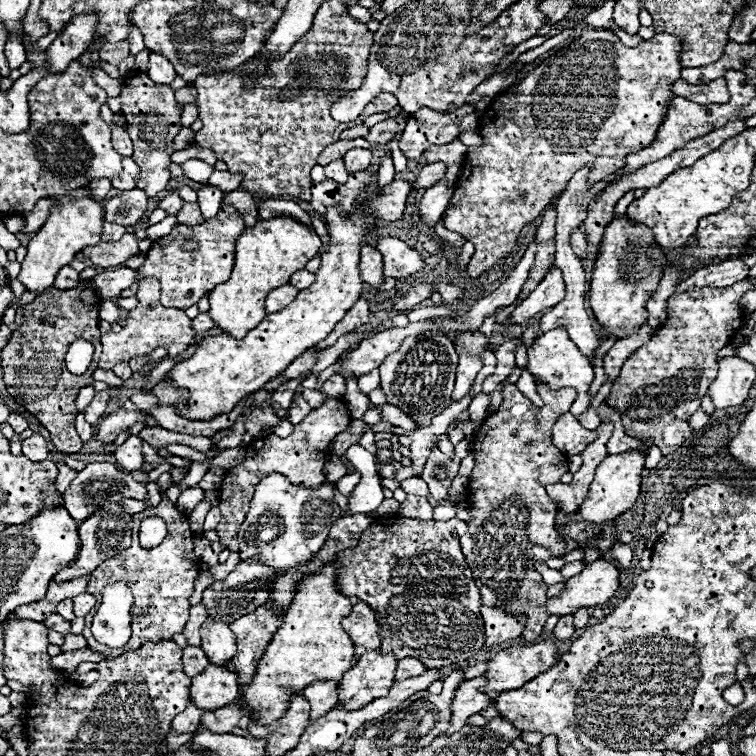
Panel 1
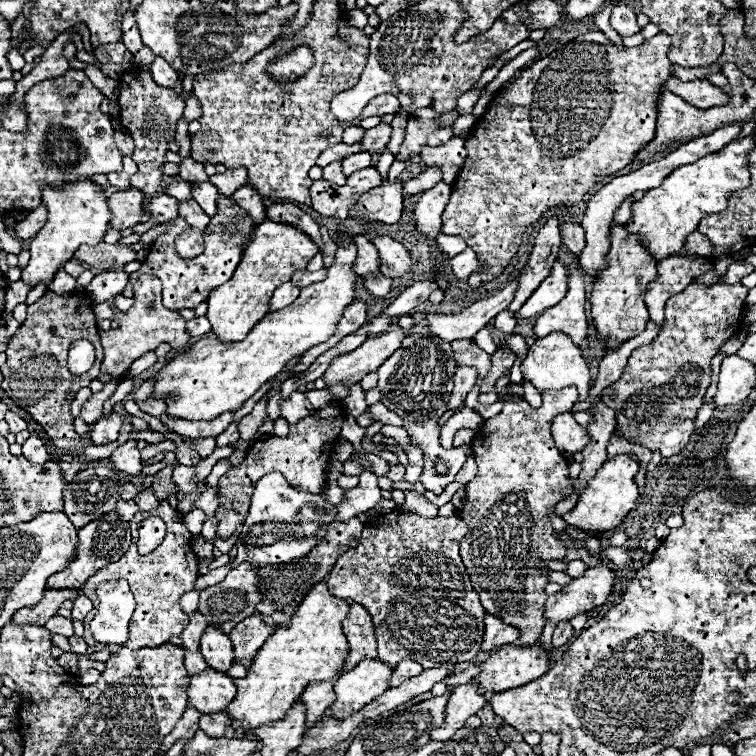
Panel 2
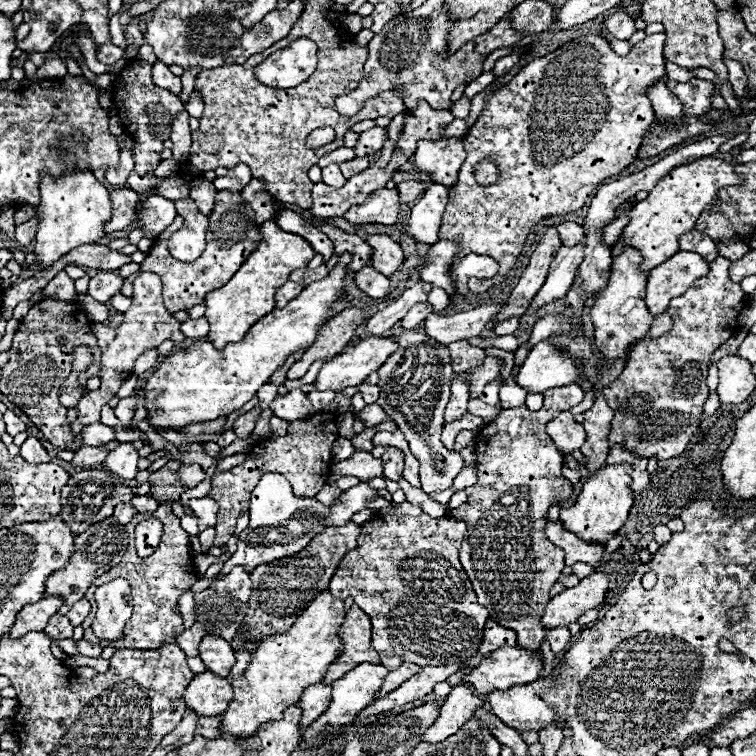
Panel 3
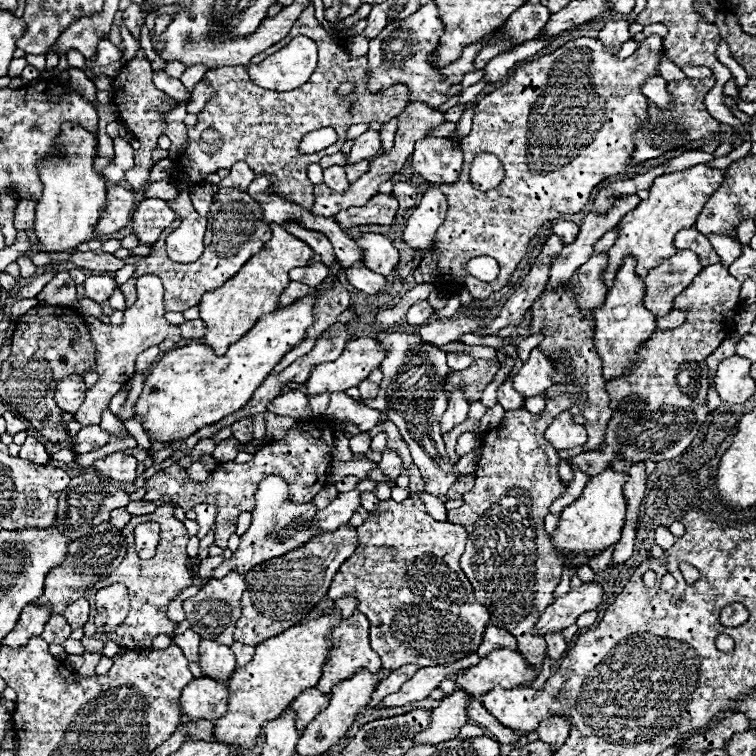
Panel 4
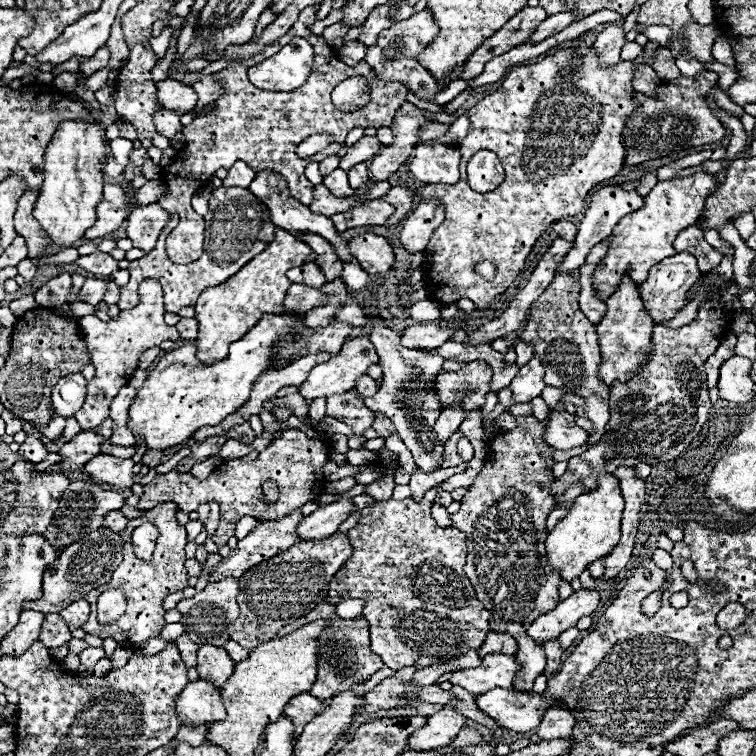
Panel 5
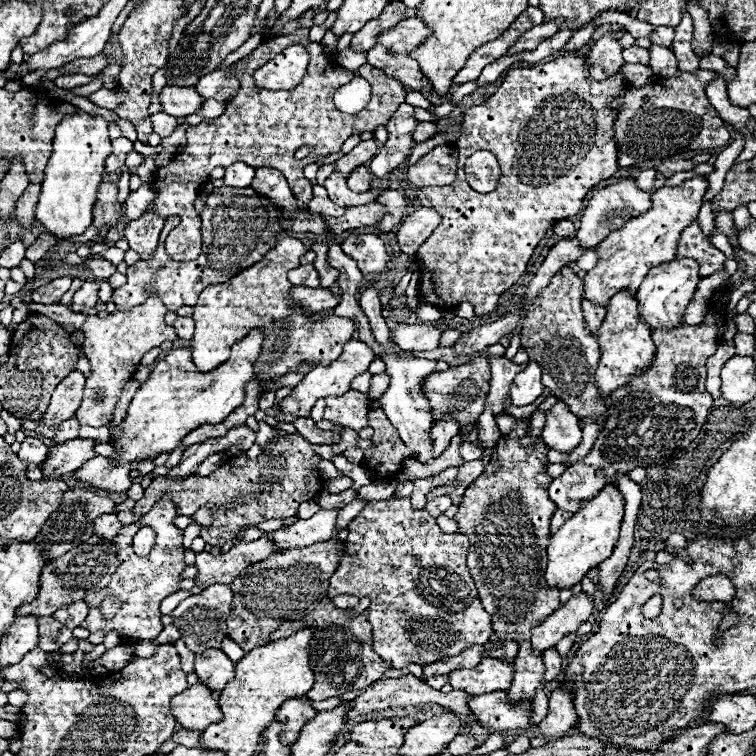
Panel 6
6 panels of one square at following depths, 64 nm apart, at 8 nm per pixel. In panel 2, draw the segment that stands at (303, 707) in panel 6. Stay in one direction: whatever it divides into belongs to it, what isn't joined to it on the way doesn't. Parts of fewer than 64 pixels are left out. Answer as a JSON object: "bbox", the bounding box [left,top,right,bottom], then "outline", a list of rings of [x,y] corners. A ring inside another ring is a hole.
{"bbox":[300,682,336,728],"outline":[[[312,682],[300,696],[300,700],[306,704],[306,728],[312,728],[316,720],[330,708],[330,704],[336,700],[334,696],[334,682]]]}

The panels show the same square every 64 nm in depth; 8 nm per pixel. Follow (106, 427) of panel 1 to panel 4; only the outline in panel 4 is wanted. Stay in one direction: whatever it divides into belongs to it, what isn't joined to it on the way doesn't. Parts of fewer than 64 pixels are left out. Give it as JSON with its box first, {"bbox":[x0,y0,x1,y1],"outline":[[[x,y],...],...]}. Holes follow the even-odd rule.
{"bbox":[70,424,110,456],"outline":[[[96,424],[86,426],[76,434],[70,450],[74,452],[74,456],[88,454],[88,452],[94,452],[94,450],[100,450],[108,442],[108,438],[110,438],[110,434],[100,430],[100,426],[96,426]]]}

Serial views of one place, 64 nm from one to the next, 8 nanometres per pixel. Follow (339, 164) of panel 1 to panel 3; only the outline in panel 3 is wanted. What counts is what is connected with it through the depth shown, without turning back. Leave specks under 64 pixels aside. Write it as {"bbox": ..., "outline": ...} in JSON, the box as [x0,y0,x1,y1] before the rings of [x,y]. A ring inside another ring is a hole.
{"bbox":[322,164,346,188],"outline":[[[330,164],[330,166],[322,168],[322,182],[332,188],[342,188],[346,184],[346,178],[342,176],[338,164]]]}

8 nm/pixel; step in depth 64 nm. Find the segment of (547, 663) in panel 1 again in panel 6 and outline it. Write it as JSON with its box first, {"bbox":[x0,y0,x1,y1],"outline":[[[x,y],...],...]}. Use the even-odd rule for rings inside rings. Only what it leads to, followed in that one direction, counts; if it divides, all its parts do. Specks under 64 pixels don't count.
{"bbox":[448,658,514,696],"outline":[[[484,658],[476,668],[460,668],[450,672],[448,682],[454,690],[464,690],[468,696],[482,696],[494,690],[508,690],[514,668],[496,658]]]}

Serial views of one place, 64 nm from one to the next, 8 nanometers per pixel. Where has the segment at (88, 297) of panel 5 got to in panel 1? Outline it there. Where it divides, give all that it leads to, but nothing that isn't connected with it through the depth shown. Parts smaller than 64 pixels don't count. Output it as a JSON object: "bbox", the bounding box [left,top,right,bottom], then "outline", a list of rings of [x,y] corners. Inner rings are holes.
{"bbox":[92,268,136,300],"outline":[[[116,268],[116,270],[106,270],[102,274],[96,274],[92,278],[92,288],[100,296],[100,300],[110,300],[120,296],[120,292],[128,288],[134,280],[136,280],[136,270]]]}

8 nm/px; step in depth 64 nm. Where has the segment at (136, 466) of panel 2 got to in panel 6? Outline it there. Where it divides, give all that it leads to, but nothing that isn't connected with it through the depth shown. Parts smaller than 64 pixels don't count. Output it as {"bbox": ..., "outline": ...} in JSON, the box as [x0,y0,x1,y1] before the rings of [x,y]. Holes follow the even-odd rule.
{"bbox":[72,456,130,494],"outline":[[[94,456],[84,466],[80,466],[76,472],[72,472],[72,476],[80,484],[100,488],[108,494],[120,494],[130,488],[128,468],[130,464],[112,464],[110,458]]]}

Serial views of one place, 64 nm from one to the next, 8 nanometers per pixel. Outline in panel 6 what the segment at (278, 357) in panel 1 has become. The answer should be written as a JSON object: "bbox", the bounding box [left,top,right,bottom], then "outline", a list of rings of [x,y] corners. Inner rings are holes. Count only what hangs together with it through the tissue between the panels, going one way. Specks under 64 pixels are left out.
{"bbox":[108,330,262,464],"outline":[[[252,330],[244,340],[232,346],[232,356],[228,362],[204,374],[196,370],[188,348],[168,352],[132,398],[124,420],[118,426],[108,426],[108,442],[118,450],[112,460],[116,460],[116,464],[150,460],[178,448],[180,440],[202,424],[220,424],[244,402],[244,388],[252,380],[252,368],[260,354],[260,346],[262,332]]]}

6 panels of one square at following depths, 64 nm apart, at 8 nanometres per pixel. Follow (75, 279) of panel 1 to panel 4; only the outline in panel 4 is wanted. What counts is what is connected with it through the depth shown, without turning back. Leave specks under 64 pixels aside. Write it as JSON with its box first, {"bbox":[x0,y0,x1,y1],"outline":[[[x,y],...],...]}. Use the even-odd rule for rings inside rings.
{"bbox":[36,272,76,304],"outline":[[[58,272],[36,296],[40,304],[72,304],[76,302],[76,284],[68,272]]]}

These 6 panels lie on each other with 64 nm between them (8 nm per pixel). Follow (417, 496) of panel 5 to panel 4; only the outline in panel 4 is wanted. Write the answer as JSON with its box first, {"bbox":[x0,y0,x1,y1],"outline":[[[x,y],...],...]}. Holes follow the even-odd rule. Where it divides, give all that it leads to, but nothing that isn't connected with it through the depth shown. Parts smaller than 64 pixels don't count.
{"bbox":[408,452,476,492],"outline":[[[471,452],[470,454],[466,454],[459,458],[459,461],[456,464],[454,471],[457,474],[471,473],[475,471],[476,465],[476,459],[474,458],[473,452]],[[414,464],[408,468],[408,476],[410,476],[410,490],[412,492],[424,492],[424,478]]]}

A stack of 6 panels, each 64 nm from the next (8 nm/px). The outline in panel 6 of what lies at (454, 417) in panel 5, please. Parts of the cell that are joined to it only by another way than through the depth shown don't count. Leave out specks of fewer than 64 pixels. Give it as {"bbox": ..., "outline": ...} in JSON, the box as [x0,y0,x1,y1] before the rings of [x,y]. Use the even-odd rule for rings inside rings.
{"bbox":[432,420,458,458],"outline":[[[440,420],[432,428],[432,446],[434,446],[434,458],[438,458],[450,444],[452,436],[458,434],[458,424],[454,420]]]}

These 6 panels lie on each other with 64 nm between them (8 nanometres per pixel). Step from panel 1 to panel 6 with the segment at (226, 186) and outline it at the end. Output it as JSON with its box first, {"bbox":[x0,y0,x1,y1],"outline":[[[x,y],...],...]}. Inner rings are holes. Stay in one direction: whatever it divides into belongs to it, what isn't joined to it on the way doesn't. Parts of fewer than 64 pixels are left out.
{"bbox":[224,162,254,188],"outline":[[[236,162],[236,164],[226,168],[224,184],[234,186],[234,188],[246,188],[252,184],[252,178],[254,178],[254,168],[246,166],[242,162]]]}

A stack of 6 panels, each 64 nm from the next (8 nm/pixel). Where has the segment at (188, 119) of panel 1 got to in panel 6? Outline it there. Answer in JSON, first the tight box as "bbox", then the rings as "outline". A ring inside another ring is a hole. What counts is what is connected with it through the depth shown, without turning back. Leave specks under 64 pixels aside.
{"bbox":[196,66,238,102],"outline":[[[232,66],[224,68],[224,70],[214,70],[208,76],[202,76],[196,84],[196,90],[200,92],[200,96],[204,96],[206,100],[218,100],[218,102],[226,102],[236,94],[238,88],[238,80],[232,76]]]}

